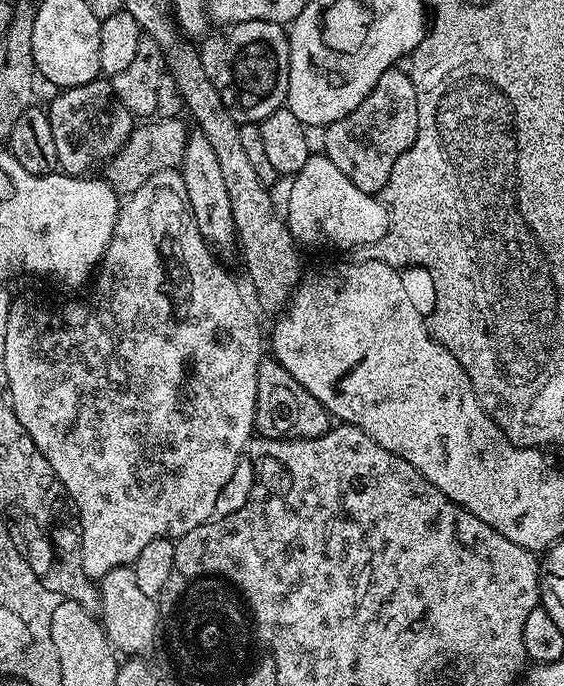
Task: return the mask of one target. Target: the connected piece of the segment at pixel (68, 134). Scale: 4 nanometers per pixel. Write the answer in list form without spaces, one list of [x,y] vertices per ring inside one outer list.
[[[97,78],[82,86],[65,88],[55,93],[52,105],[46,111],[50,118],[50,131],[58,149],[58,165],[65,176],[84,176],[95,164],[107,165],[117,156],[130,138],[134,117],[114,94],[107,79]]]

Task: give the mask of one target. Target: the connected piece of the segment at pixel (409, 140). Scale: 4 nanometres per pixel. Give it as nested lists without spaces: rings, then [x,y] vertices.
[[[400,66],[387,68],[378,78],[374,90],[370,90],[368,97],[353,112],[325,127],[326,142],[323,155],[328,156],[330,162],[334,162],[334,166],[338,166],[338,170],[342,170],[342,174],[346,174],[346,178],[350,178],[350,182],[354,182],[354,186],[358,186],[358,190],[363,192],[383,193],[386,182],[394,170],[394,162],[398,162],[401,154],[414,142],[412,136],[416,126],[414,82],[411,75],[402,69]]]

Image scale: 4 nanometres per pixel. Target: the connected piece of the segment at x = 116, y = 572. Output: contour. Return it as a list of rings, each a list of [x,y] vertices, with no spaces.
[[[129,566],[127,568],[115,568],[114,570],[110,570],[110,574],[106,574],[99,580],[98,587],[100,590],[100,597],[102,598],[102,610],[100,611],[99,619],[102,621],[104,633],[108,636],[109,644],[112,645],[113,649],[115,649],[117,653],[123,654],[123,652],[125,652],[123,655],[128,658],[140,658],[145,654],[148,654],[144,652],[148,652],[151,650],[152,643],[154,643],[156,640],[156,632],[158,636],[158,629],[162,624],[162,613],[160,614],[159,610],[156,609],[157,601],[153,599],[153,597],[146,595],[146,593],[144,593],[144,591],[141,590],[141,588],[138,586],[138,581],[134,579],[134,570],[132,569],[132,567]]]

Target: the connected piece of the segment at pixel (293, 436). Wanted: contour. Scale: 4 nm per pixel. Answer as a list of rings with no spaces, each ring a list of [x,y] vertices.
[[[275,358],[261,359],[258,366],[255,431],[271,440],[305,440],[306,438],[318,438],[323,432],[328,431],[329,427],[328,411],[321,406],[318,398],[314,398],[314,394],[310,394],[310,390],[306,390],[296,382],[290,374],[290,370],[283,368]]]

